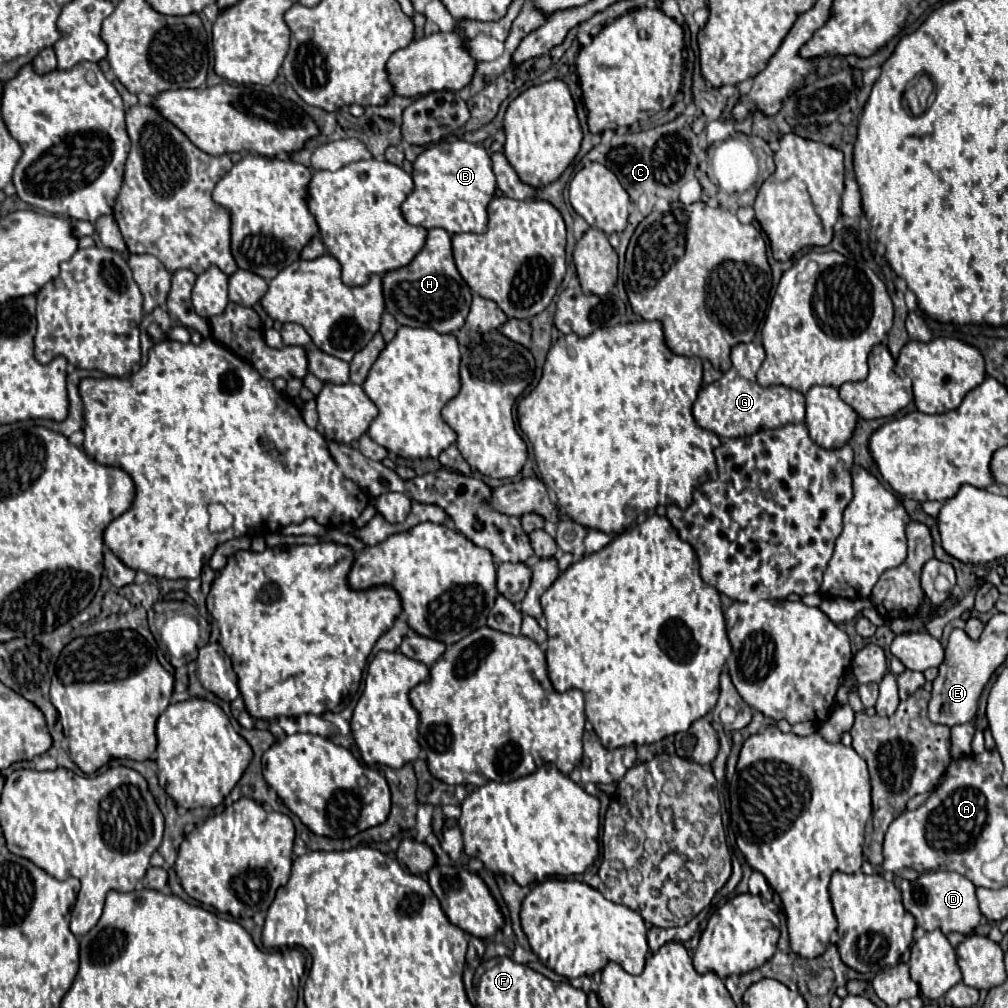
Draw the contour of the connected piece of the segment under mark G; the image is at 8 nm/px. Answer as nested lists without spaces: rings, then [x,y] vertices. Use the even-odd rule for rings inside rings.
[[[752,342],[750,344],[736,344],[732,348],[732,368],[726,374],[722,374],[720,380],[716,380],[708,386],[702,386],[702,390],[698,392],[698,398],[692,406],[692,416],[694,416],[696,424],[714,432],[720,438],[744,438],[744,436],[750,436],[750,434],[764,430],[764,428],[780,428],[786,424],[804,422],[804,414],[806,414],[804,394],[800,394],[798,390],[792,390],[788,386],[766,386],[766,388],[762,388],[756,382],[756,372],[758,372],[762,362],[764,362],[762,344],[752,344]]]

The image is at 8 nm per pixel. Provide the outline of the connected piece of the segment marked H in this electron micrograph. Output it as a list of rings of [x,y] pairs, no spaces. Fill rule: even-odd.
[[[430,228],[424,248],[408,266],[386,272],[382,276],[382,288],[386,312],[390,312],[398,324],[434,328],[442,334],[454,332],[466,322],[468,306],[472,302],[472,292],[454,264],[450,234],[444,228]]]

